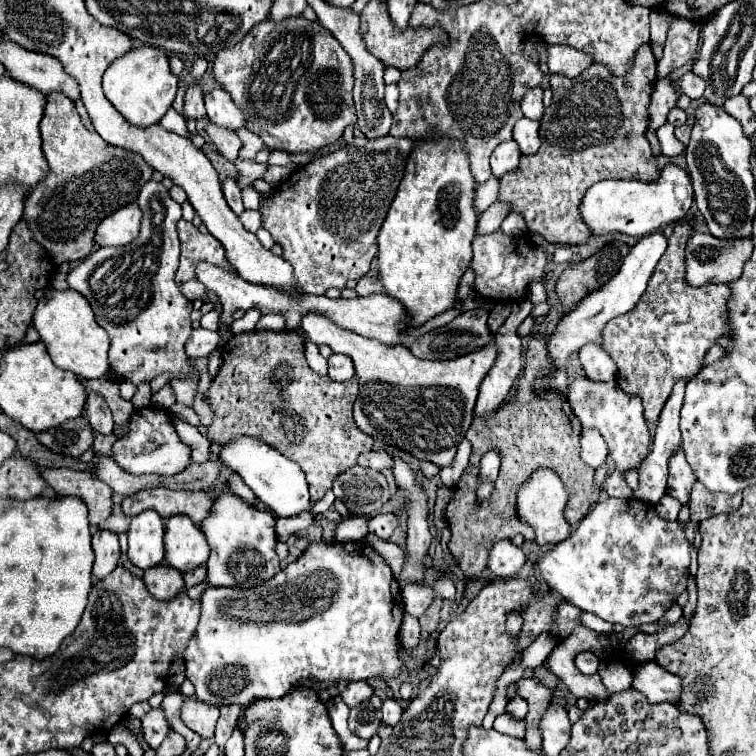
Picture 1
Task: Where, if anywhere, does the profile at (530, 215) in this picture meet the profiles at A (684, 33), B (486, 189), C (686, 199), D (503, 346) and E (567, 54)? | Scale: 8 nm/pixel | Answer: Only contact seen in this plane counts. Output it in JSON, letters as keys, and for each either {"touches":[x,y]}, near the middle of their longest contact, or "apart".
{"A":{"touches":[656,69]},"B":{"touches":[498,189]},"C":{"touches":[603,180]},"D":"apart","E":{"touches":[571,76]}}

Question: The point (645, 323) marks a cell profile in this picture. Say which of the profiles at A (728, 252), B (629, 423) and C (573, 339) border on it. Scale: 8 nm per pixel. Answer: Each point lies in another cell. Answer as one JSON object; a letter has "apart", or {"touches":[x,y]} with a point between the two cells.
{"A":{"touches":[685,269]},"B":{"touches":[635,395]},"C":{"touches":[641,294]}}

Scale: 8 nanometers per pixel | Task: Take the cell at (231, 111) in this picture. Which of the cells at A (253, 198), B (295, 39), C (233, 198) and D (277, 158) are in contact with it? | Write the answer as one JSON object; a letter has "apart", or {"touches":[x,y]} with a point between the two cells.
{"A":"apart","B":{"touches":[235,104]},"C":"apart","D":"apart"}

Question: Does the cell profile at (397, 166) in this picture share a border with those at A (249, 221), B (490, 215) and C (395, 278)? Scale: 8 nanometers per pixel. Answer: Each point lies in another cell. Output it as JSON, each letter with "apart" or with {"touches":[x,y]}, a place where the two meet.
{"A":{"touches":[261,217]},"B":"apart","C":{"touches":[393,199]}}

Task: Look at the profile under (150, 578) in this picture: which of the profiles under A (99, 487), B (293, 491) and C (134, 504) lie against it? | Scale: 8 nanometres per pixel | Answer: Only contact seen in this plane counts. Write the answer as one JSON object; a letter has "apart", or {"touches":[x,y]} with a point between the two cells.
{"A":"apart","B":"apart","C":"apart"}

